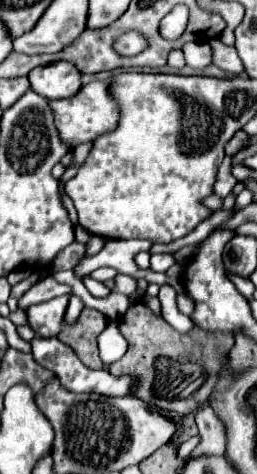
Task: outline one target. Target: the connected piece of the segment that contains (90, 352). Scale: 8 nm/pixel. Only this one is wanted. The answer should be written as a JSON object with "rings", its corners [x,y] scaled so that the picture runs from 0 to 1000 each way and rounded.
{"rings":[[[331,650],[292,684],[245,684],[245,696],[222,713],[284,734],[307,759],[323,759],[323,768],[346,776],[409,776],[377,734],[377,709],[409,696],[409,688],[416,667],[401,667],[385,654]]]}

